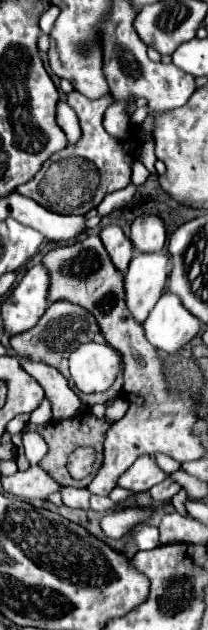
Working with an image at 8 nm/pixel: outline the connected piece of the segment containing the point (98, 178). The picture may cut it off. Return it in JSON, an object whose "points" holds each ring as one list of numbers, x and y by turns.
{"points":[[76,90,70,92,68,104,78,114,78,120,82,126,80,142,52,154,44,162,40,172,30,182,18,186,16,192,36,200,40,206,52,212,84,216,90,210,94,210,104,200,104,196,126,188,130,184,130,166,135,160,133,154,138,146,138,139,135,132,130,132,126,140,116,140,102,128,102,116,104,116,104,110,110,106,110,102,112,102,112,96,90,100]]}

